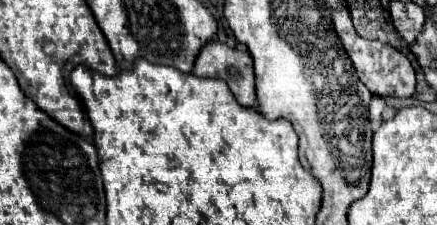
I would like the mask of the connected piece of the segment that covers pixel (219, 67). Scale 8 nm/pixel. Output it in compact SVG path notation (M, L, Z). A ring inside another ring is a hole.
M209 41L199 51L193 65L193 73L199 77L225 79L235 99L245 107L253 107L255 73L253 73L253 59L247 51L231 49L219 41Z

